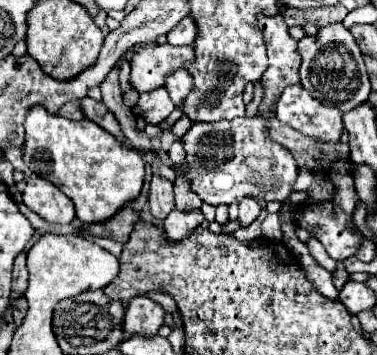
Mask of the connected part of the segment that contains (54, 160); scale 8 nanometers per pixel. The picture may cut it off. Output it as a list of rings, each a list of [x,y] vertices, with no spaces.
[[[31,108],[25,120],[27,138],[23,144],[25,164],[41,178],[51,180],[73,200],[75,214],[83,224],[107,222],[129,200],[135,200],[143,188],[143,156],[119,142],[115,136],[89,120],[63,120],[45,108]]]

